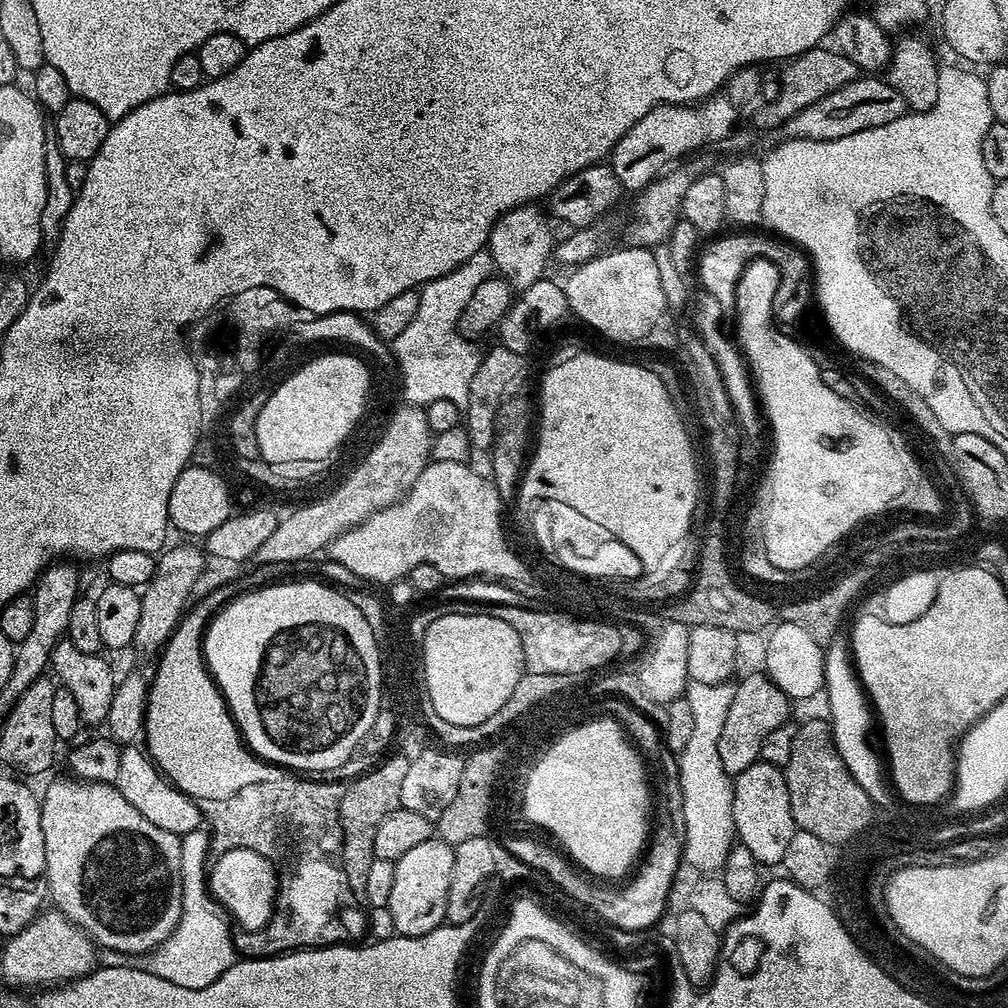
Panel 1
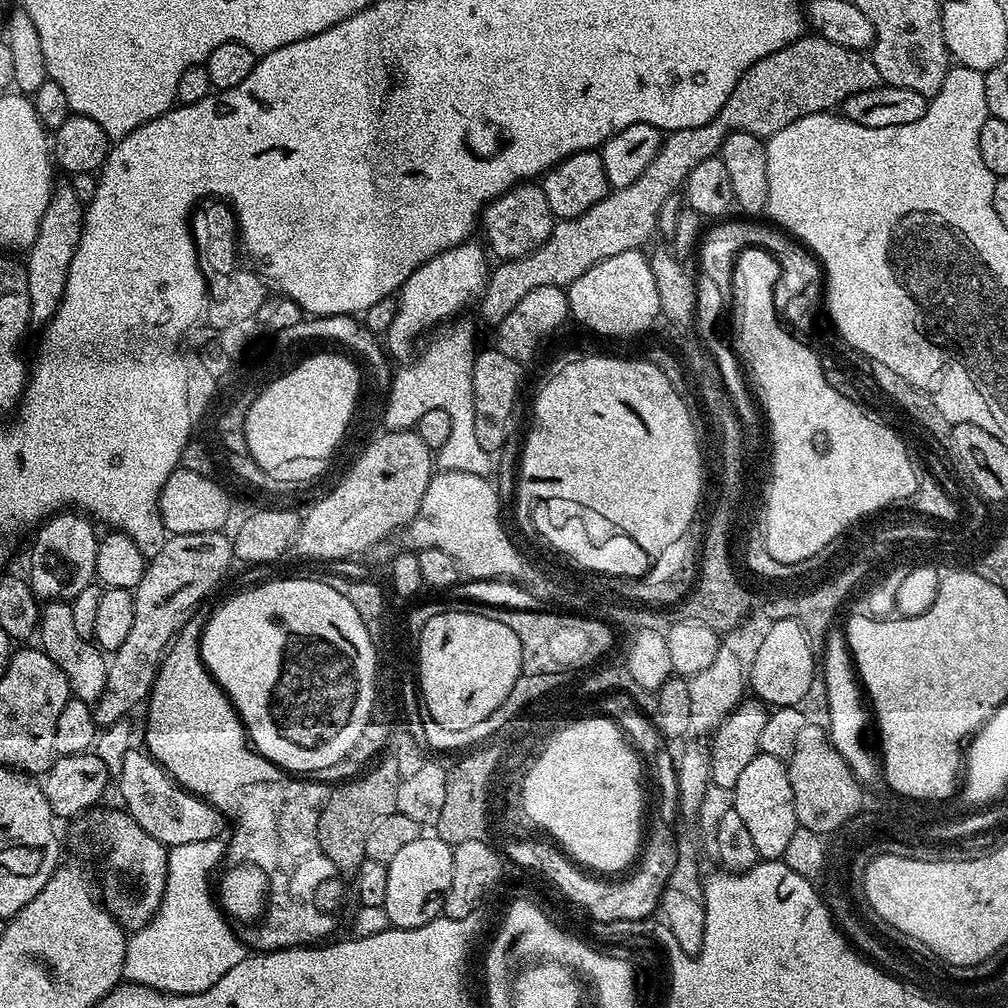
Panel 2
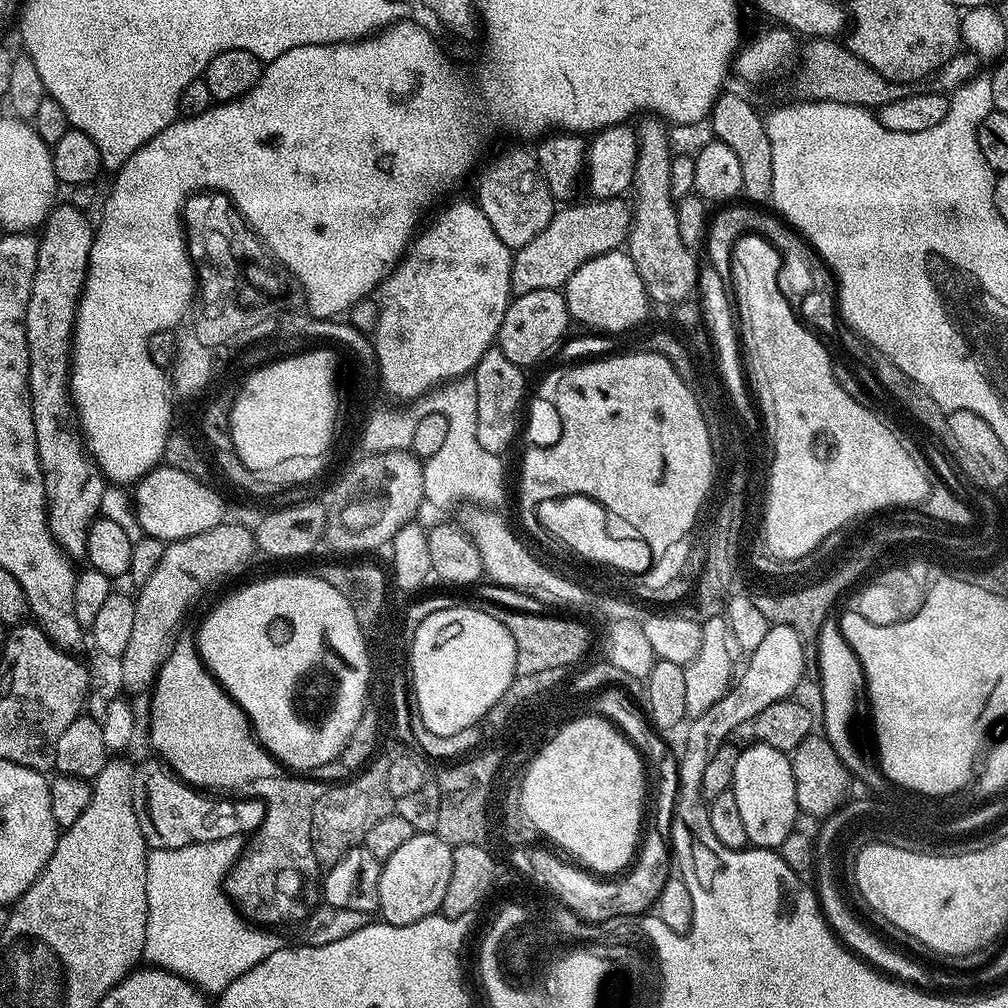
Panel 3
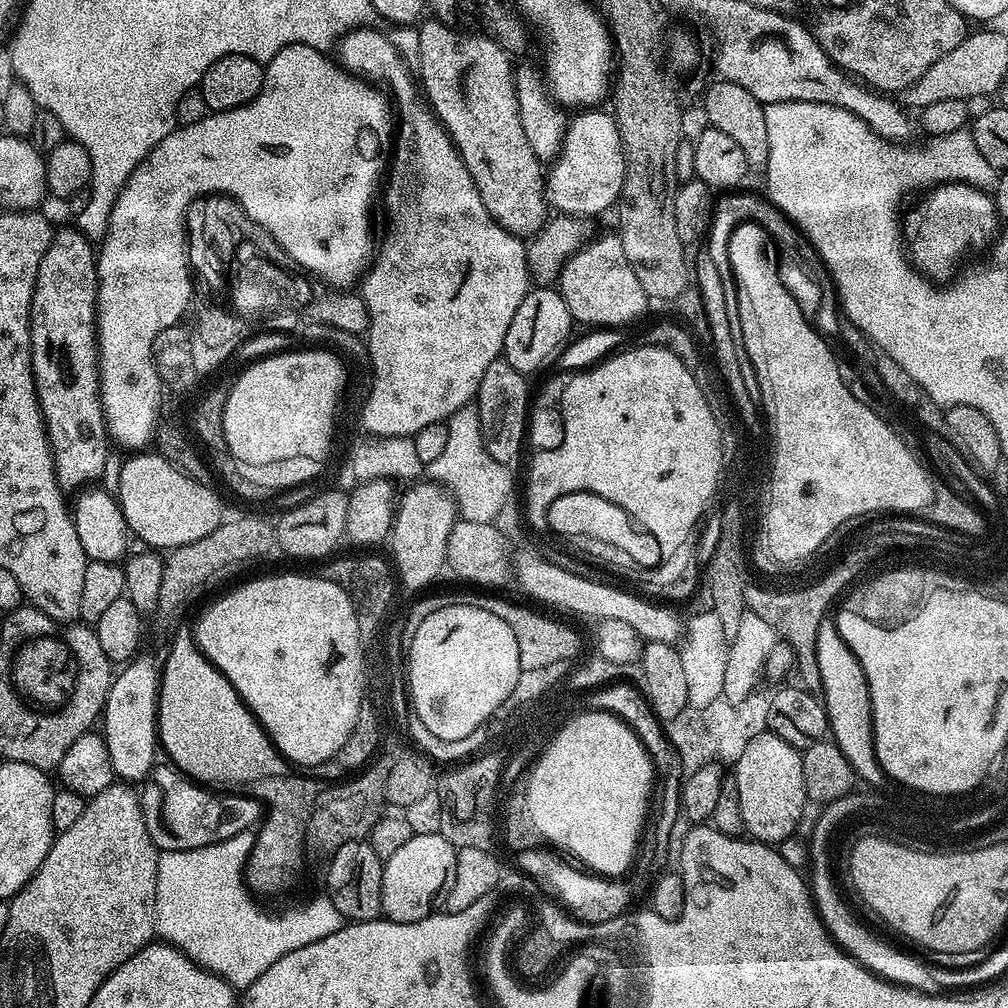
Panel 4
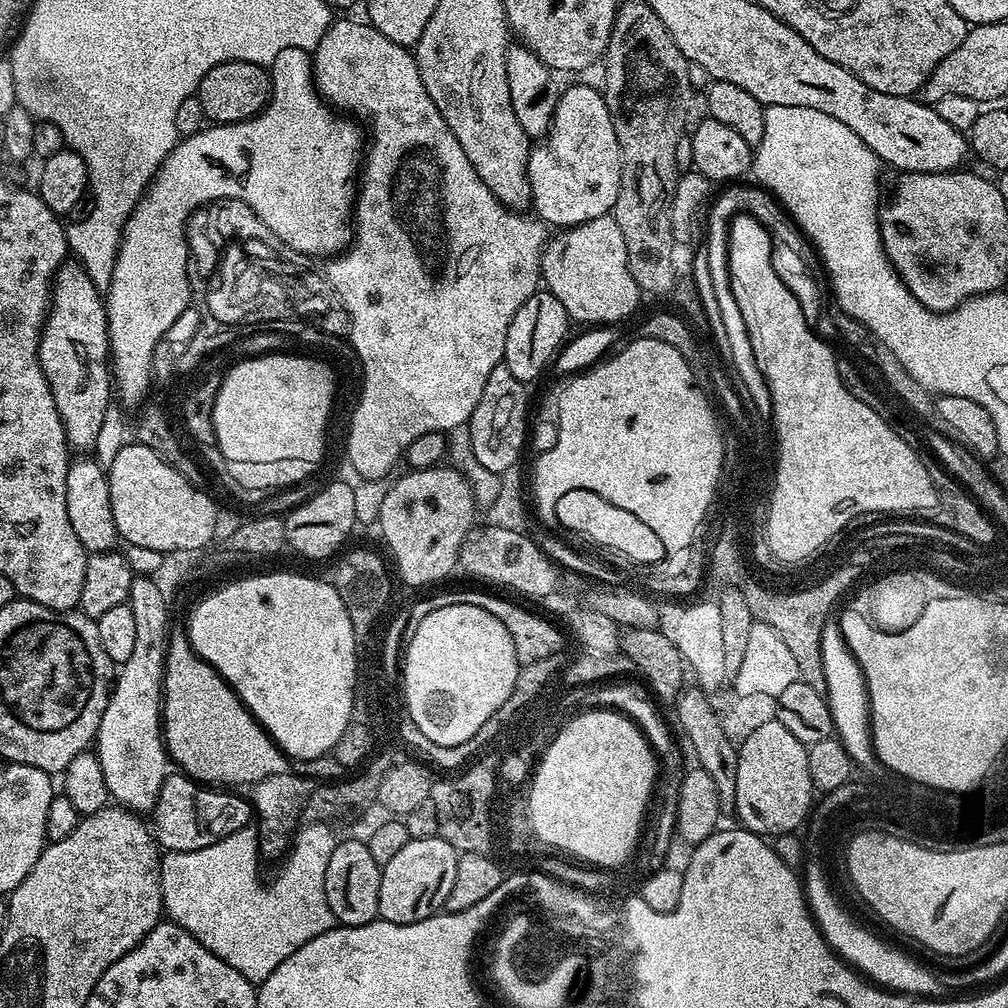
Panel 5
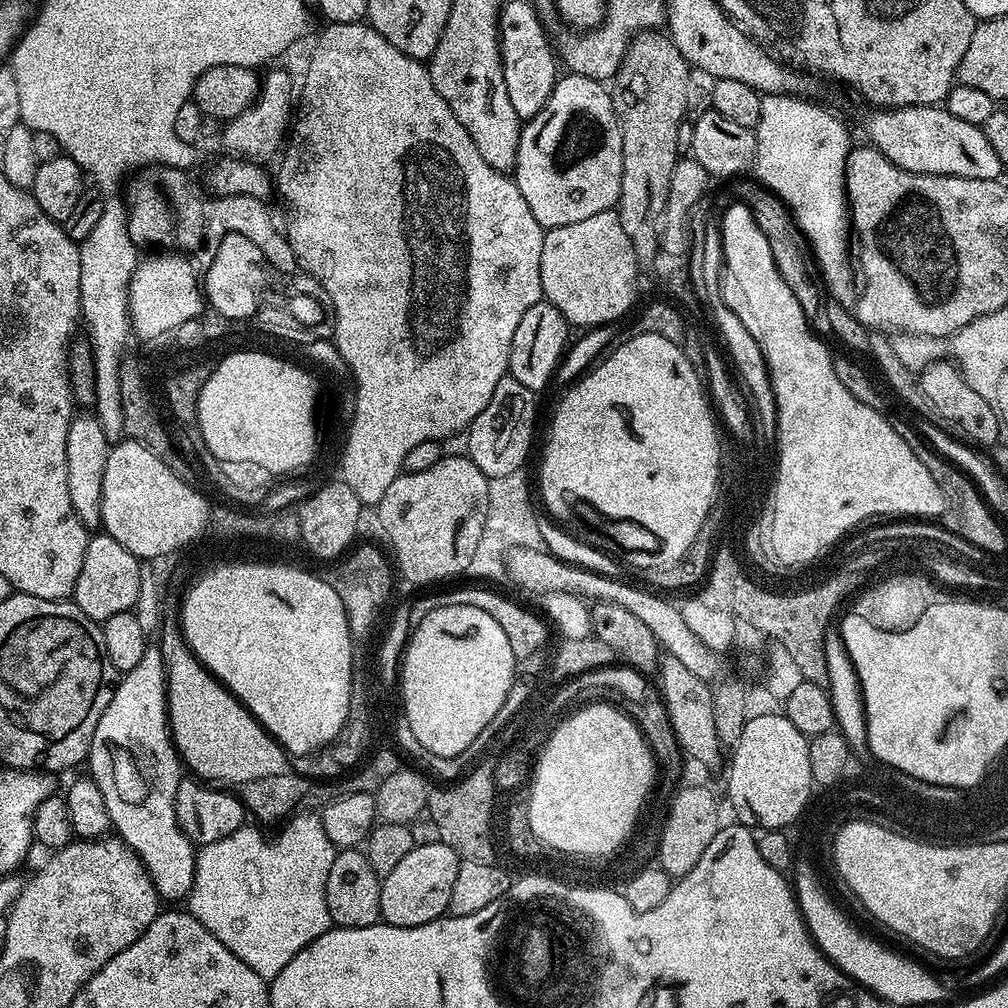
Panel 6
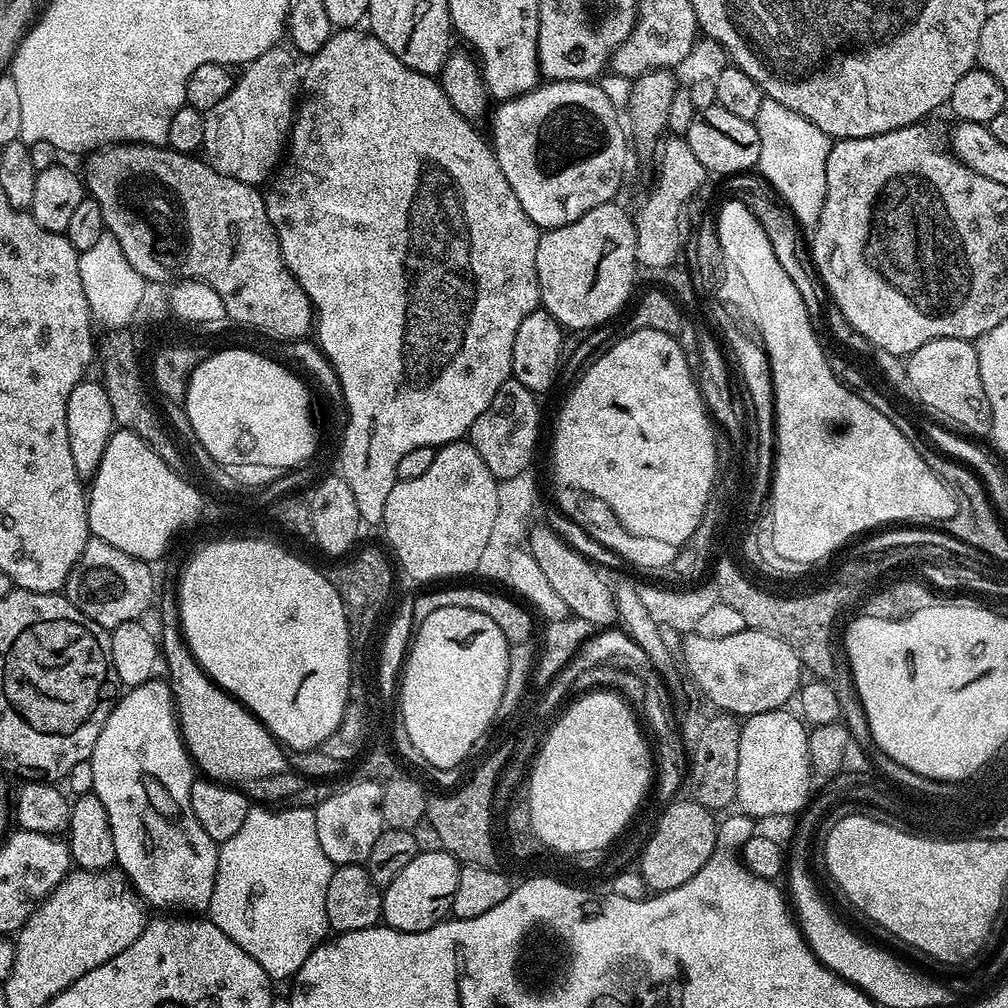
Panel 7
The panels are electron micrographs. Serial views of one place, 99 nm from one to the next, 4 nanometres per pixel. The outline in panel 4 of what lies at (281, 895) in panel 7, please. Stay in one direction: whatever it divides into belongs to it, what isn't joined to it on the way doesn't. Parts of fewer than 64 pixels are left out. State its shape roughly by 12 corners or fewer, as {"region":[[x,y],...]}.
{"region":[[256,832],[160,852],[155,935],[233,990],[330,938],[324,894],[281,916],[244,883]]}

